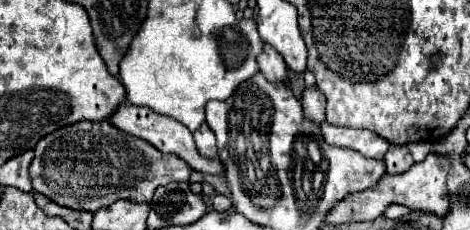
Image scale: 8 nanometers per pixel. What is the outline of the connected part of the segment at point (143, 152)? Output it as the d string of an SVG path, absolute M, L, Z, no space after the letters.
M109 120L79 122L69 130L47 134L35 146L35 158L29 166L33 190L59 206L97 212L117 200L151 202L157 186L169 182L189 182L191 168L175 154L163 154L149 142L131 136Z

